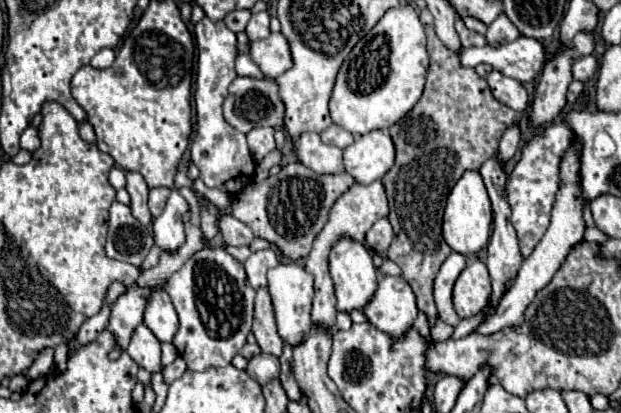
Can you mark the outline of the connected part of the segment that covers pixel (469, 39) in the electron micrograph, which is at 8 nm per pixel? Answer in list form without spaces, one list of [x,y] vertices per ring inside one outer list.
[[[462,18],[456,20],[456,32],[458,32],[464,48],[470,48],[470,46],[486,46],[486,38],[482,34],[478,34],[478,32],[468,30],[464,26],[464,22],[462,22]]]

